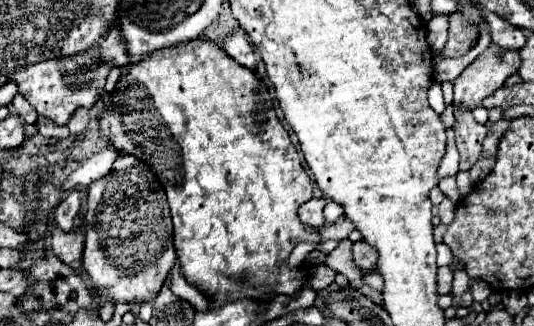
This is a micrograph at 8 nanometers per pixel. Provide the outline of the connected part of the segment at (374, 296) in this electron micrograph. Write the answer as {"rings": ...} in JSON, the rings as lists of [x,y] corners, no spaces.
{"rings":[[[342,240],[342,242],[338,244],[338,248],[332,250],[332,252],[326,256],[324,264],[330,266],[330,268],[334,268],[334,270],[338,270],[340,274],[344,274],[344,276],[350,280],[352,288],[360,290],[362,296],[366,296],[366,298],[370,298],[374,304],[382,306],[380,290],[372,290],[368,284],[364,284],[364,282],[362,282],[362,272],[354,266],[352,242],[350,242],[350,240]]]}

